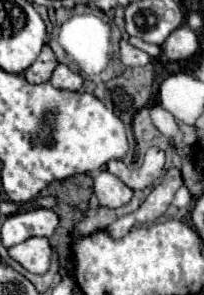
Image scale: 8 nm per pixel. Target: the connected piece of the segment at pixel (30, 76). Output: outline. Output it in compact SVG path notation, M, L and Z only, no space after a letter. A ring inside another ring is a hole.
M45 45L43 51L41 51L41 55L37 57L37 61L25 71L25 79L29 83L45 83L45 81L49 81L51 75L53 75L53 71L55 71L53 59L55 59L55 55L53 55L51 47Z

